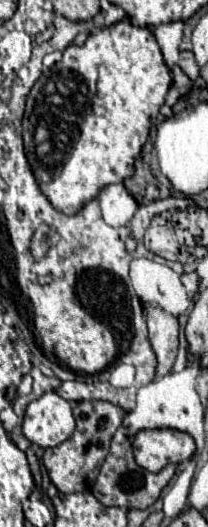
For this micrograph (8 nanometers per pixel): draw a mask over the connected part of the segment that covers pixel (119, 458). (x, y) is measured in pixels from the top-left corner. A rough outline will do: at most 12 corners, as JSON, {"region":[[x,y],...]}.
{"region":[[121,426],[91,490],[105,506],[145,510],[177,464],[137,466]]}

